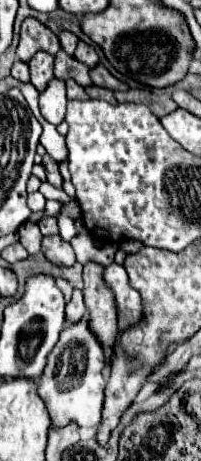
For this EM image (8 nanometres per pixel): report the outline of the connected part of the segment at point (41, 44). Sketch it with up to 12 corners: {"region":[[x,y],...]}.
{"region":[[41,22],[21,26],[17,56],[29,62],[41,50],[55,56],[61,42]]}

